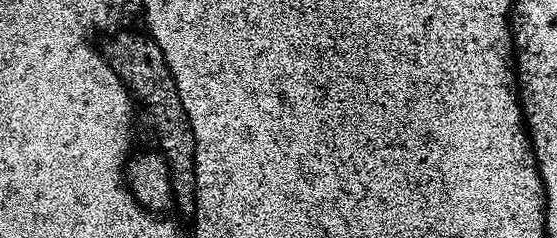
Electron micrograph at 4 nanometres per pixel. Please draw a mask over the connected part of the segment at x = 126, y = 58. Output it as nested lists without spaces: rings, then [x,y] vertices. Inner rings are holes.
[[[129,29],[116,32],[105,50],[105,58],[111,68],[119,75],[120,82],[126,84],[128,90],[143,99],[147,107],[151,107],[151,115],[159,126],[163,136],[159,145],[164,150],[161,155],[167,164],[169,174],[169,191],[173,196],[173,203],[180,207],[185,214],[191,215],[195,211],[195,187],[197,176],[195,173],[195,134],[191,122],[187,120],[185,105],[177,93],[177,85],[167,67],[167,60],[159,49],[159,44],[146,34],[133,35]]]

